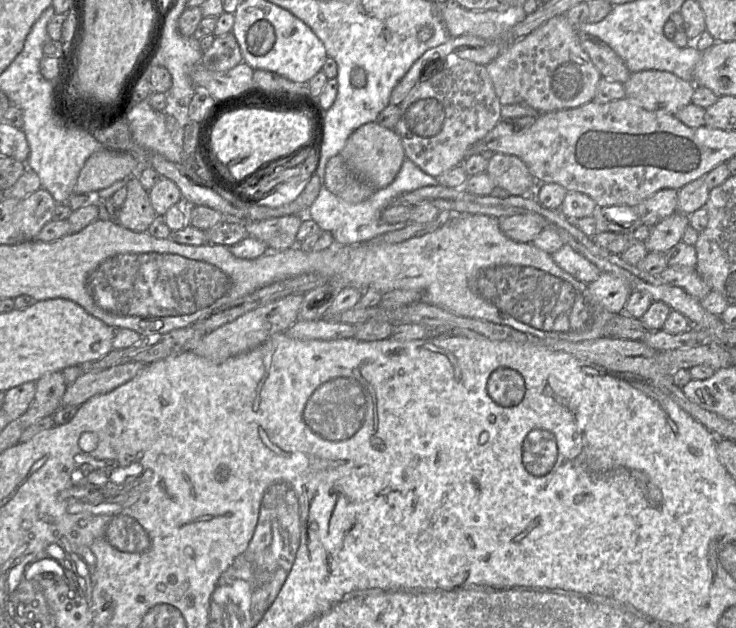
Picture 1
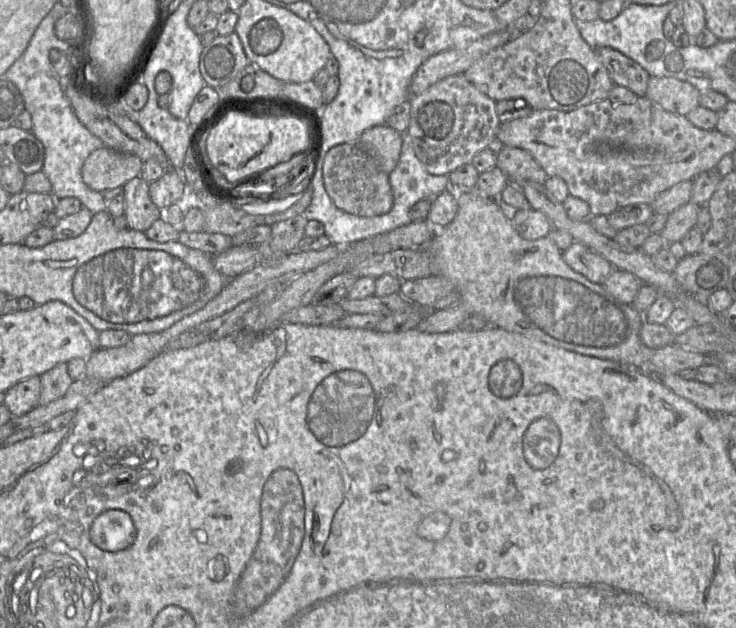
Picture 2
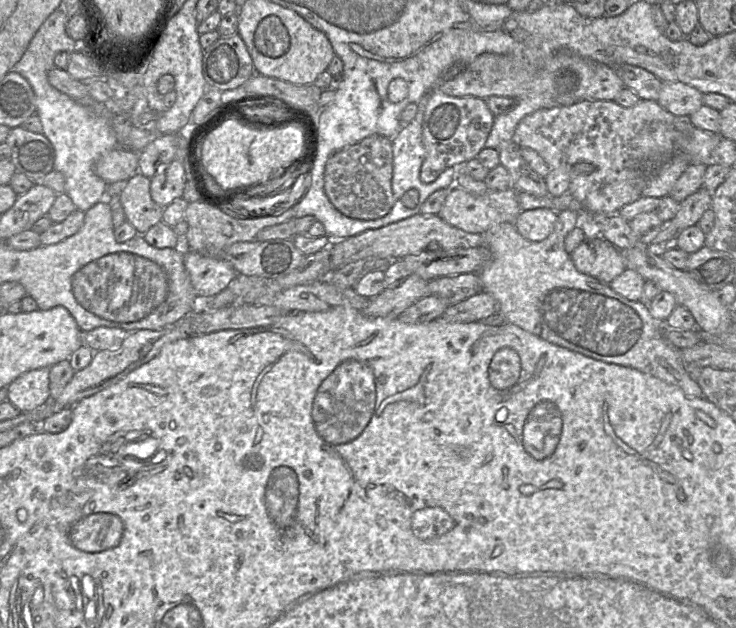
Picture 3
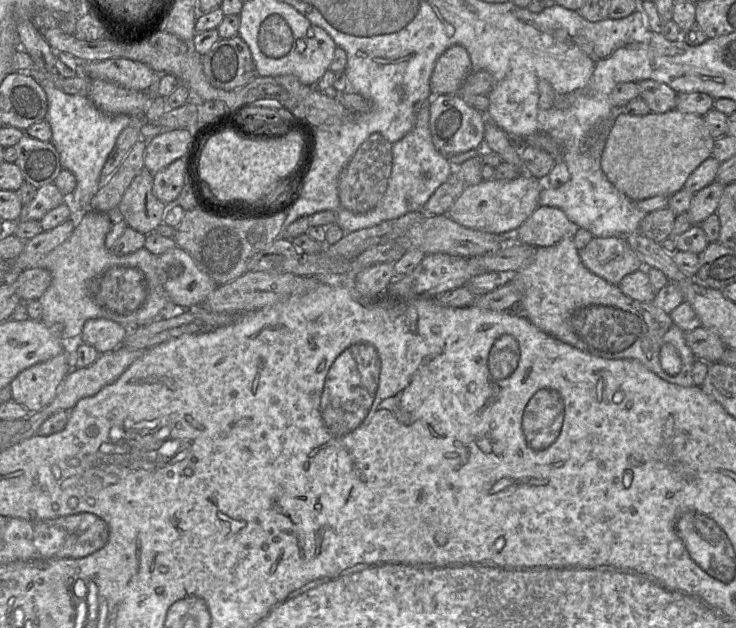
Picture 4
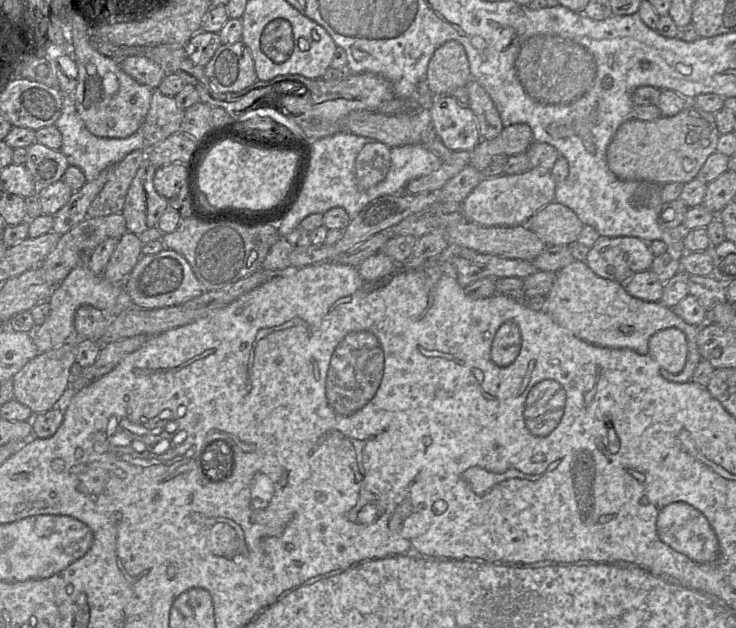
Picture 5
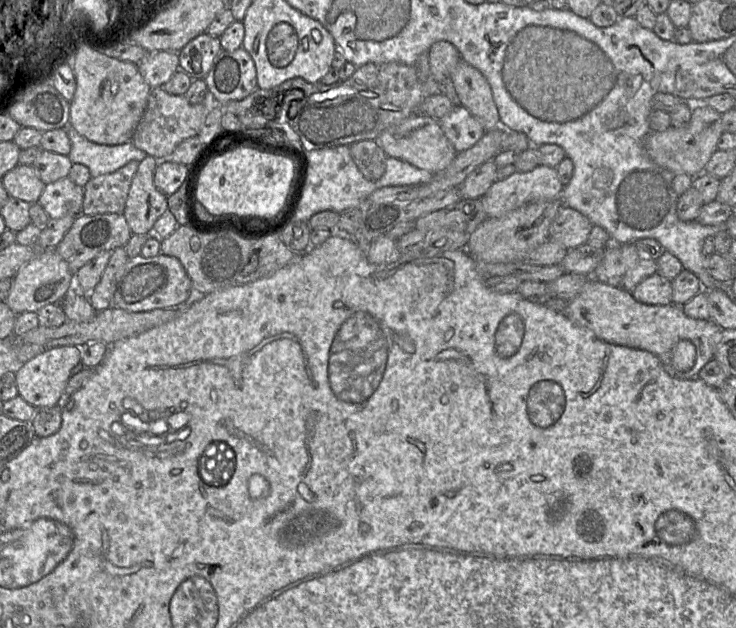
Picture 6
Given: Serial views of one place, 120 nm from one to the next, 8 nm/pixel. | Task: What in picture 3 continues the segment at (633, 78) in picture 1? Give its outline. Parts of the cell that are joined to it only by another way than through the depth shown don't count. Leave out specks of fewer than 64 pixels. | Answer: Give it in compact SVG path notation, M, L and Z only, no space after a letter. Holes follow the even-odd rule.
M663 82L657 102L674 115L690 117L703 105L703 94L681 82Z

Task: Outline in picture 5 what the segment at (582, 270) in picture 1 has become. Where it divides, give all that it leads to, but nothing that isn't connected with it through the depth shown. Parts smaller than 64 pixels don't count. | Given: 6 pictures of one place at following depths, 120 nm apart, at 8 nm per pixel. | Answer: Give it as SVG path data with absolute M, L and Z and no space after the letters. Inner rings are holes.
M600 236L599 240L582 254L582 258L595 274L623 285L634 274L649 270L654 257L653 252L649 248L649 243L633 236Z

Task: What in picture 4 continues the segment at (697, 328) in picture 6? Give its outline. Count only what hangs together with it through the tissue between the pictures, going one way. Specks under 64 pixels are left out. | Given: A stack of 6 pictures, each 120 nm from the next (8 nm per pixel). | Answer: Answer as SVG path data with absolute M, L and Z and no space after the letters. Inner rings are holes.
M575 229L554 245L537 247L527 264L510 275L509 280L513 281L521 294L519 304L523 308L522 315L543 332L585 352L607 359L633 358L665 381L683 387L693 386L692 368L696 357L685 342L685 332L673 322L668 313L653 302L634 300L625 295L618 285L592 273L581 261L573 239L574 234ZM664 343L673 344L679 352L682 366L676 375L669 375L661 367L659 351Z

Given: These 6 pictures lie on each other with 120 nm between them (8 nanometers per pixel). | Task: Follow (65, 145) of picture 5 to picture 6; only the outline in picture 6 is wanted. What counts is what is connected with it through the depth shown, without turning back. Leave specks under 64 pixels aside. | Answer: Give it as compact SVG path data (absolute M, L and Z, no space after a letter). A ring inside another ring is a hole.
M69 123L63 129L65 129L71 142L69 159L73 164L86 166L91 177L113 173L127 163L131 161L141 162L147 156L132 142L121 145L101 145L87 140Z

